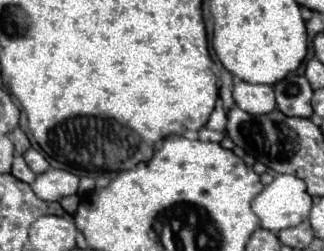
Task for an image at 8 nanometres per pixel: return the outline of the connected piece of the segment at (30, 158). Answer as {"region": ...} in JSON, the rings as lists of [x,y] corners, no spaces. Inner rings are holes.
{"region":[[[30,147],[22,157],[24,157],[24,161],[30,165],[30,169],[32,169],[34,173],[44,173],[44,171],[50,169],[48,161],[46,161],[34,147]]]}

